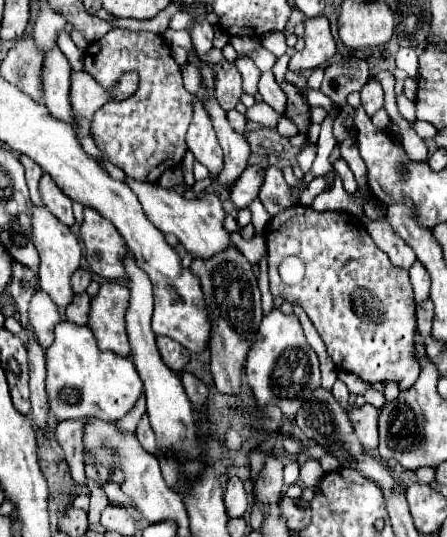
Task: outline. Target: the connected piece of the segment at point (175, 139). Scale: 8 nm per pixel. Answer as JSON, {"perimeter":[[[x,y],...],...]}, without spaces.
{"perimeter":[[[119,27],[111,29],[103,39],[99,39],[87,47],[85,71],[91,73],[105,91],[113,91],[113,87],[119,83],[121,75],[125,75],[129,71],[135,71],[139,75],[139,87],[129,99],[107,101],[95,113],[95,119],[93,119],[91,133],[95,135],[95,143],[113,165],[123,169],[131,179],[155,183],[167,169],[173,169],[183,161],[183,155],[187,149],[185,133],[187,133],[187,127],[191,121],[191,111],[193,111],[191,109],[191,93],[183,87],[181,69],[171,55],[171,47],[167,45],[167,41],[161,35],[149,33],[149,31],[129,31],[129,29],[119,29]]]}

